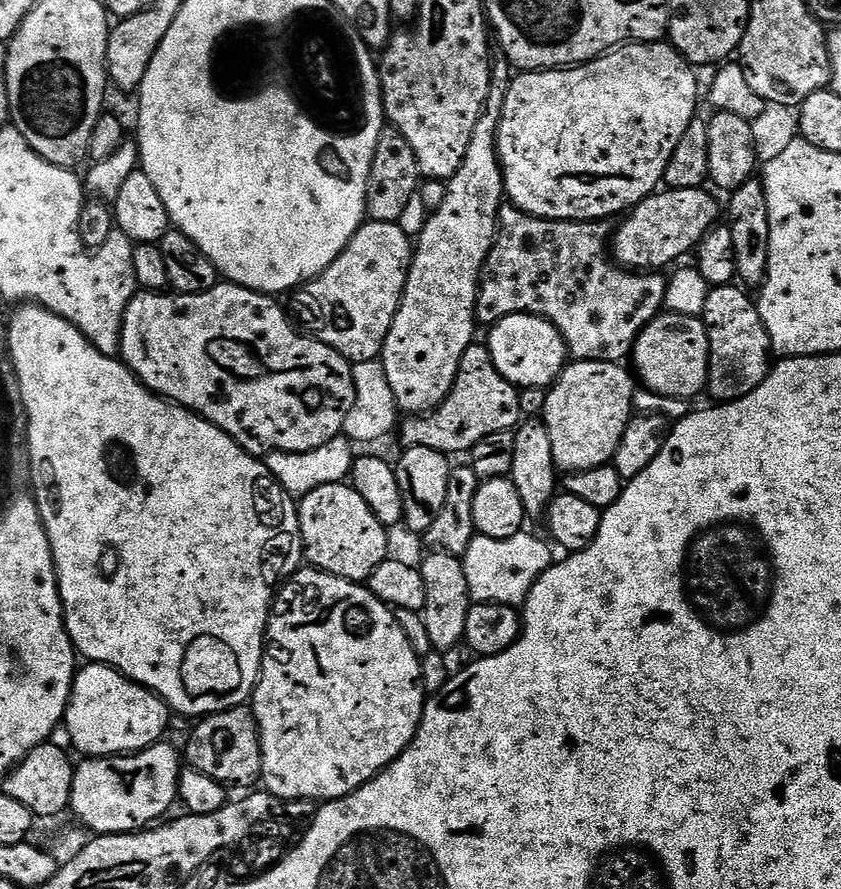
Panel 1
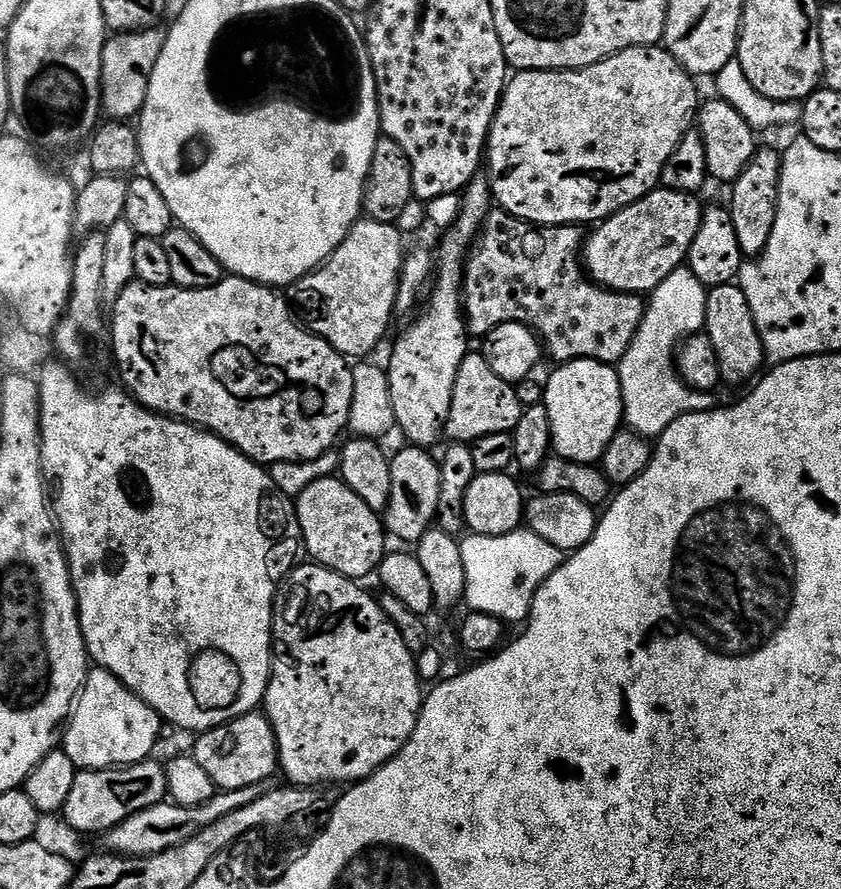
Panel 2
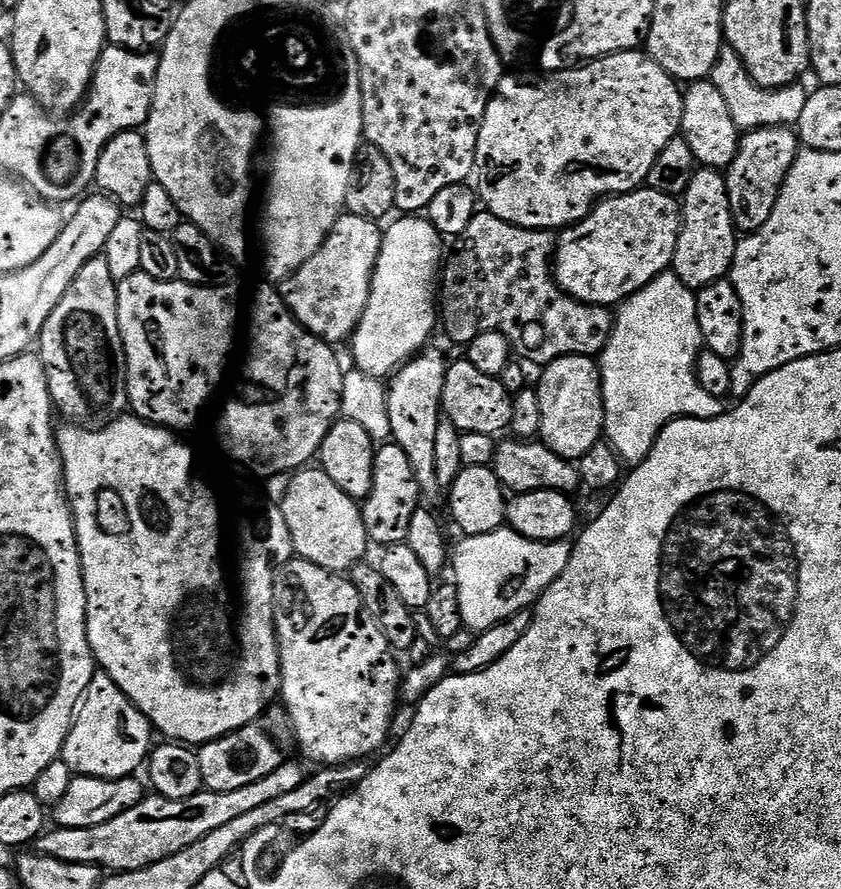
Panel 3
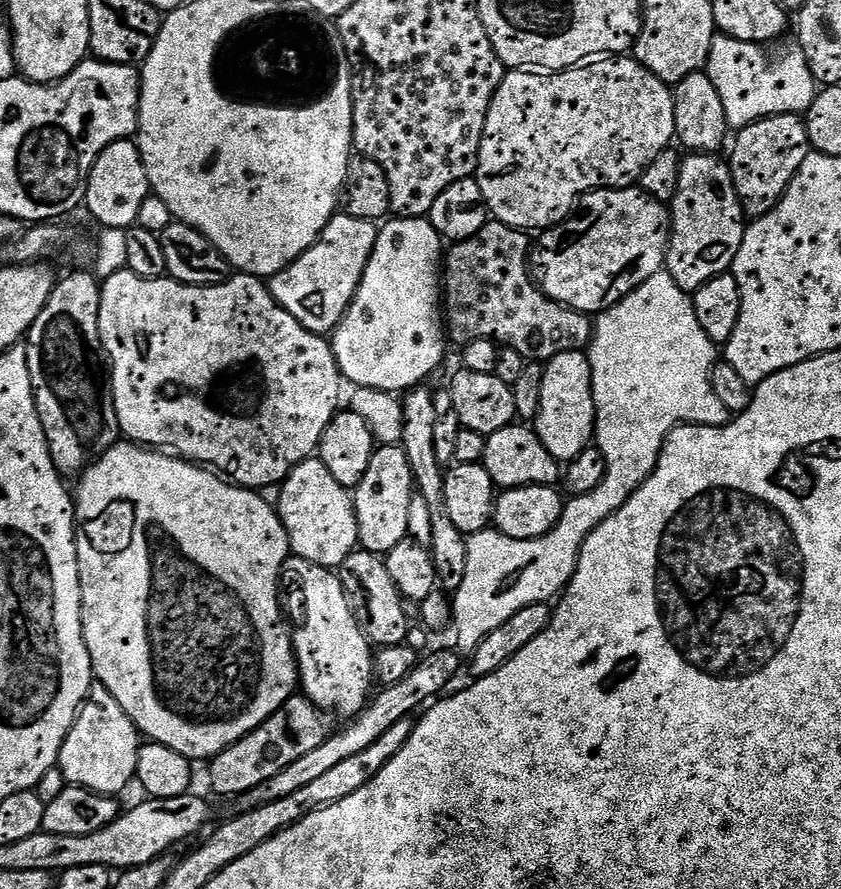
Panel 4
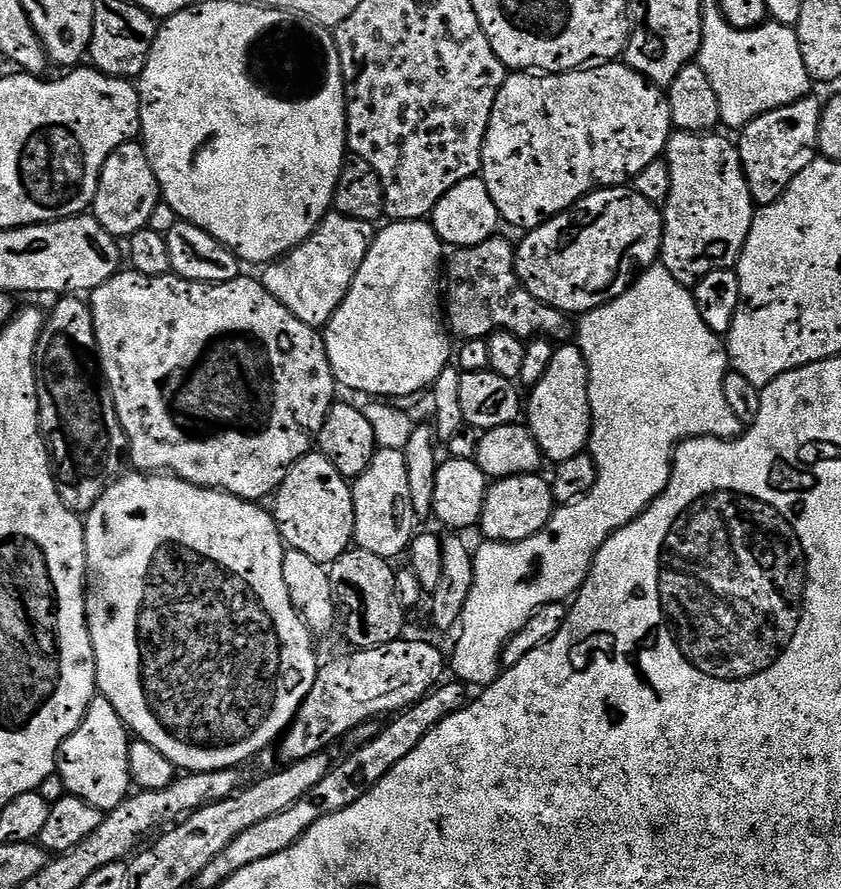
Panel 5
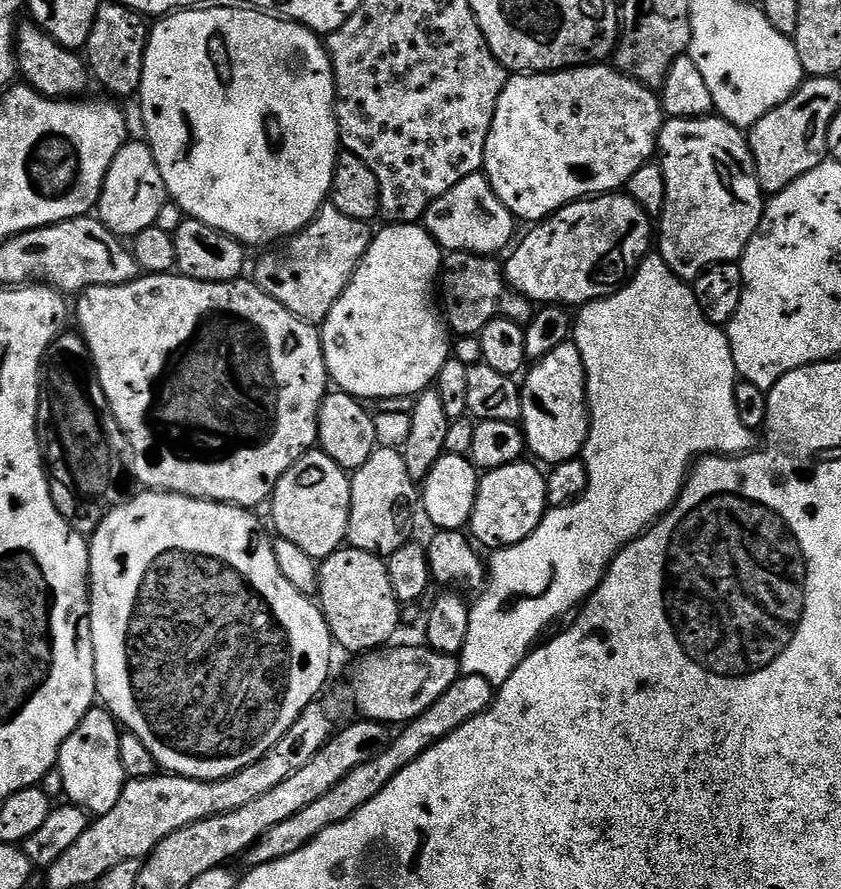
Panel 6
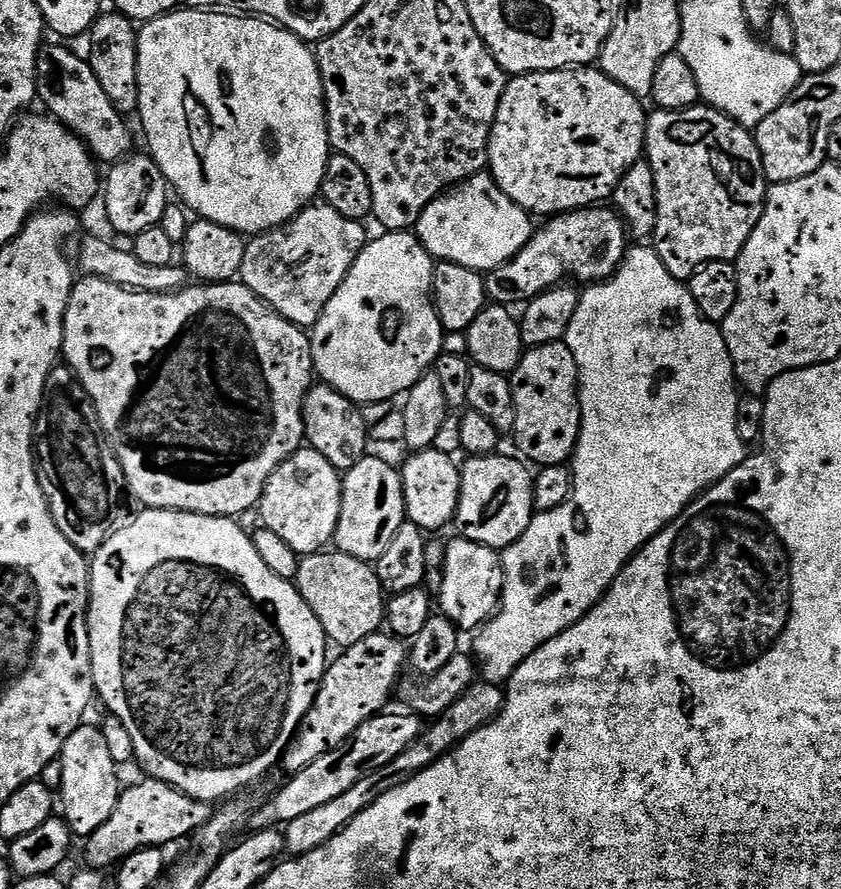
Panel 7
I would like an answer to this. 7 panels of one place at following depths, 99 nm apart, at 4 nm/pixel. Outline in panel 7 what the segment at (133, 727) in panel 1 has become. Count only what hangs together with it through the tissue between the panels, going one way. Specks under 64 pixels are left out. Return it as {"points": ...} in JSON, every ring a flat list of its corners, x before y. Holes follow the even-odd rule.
{"points":[[81,723,80,727,74,730,74,734,70,734,70,738,66,738,64,749,60,751,58,757,62,762,62,786,58,793,59,799,62,801,62,808,64,804,62,816,68,821,68,827,72,829,73,833,81,838,92,836,94,830,98,830,98,826,102,826,102,822,106,822,112,817,114,806,118,806,118,798,122,791,122,783,120,784,119,778,116,777,118,766,110,754,102,730,95,723,93,725,88,723]]}

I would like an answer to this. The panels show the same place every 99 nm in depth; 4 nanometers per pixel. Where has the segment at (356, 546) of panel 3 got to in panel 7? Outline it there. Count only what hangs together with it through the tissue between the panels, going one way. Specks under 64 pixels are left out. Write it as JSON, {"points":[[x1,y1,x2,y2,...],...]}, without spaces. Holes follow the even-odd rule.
{"points":[[301,446,290,458,286,458,276,467,274,474,260,495,258,513,263,527,274,530,290,550,301,557,312,552,323,552,333,543,342,506,341,473,336,471,318,450,311,446]]}

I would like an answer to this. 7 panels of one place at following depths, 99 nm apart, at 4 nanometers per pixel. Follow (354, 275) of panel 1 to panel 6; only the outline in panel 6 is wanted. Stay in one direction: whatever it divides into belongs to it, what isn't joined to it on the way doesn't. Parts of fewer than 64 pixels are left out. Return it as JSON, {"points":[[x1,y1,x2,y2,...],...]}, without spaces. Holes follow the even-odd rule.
{"points":[[325,206,301,232,297,232,287,243,265,251,268,253,256,264,254,282,266,294,270,294,270,298,274,298,274,302,282,302,282,306,286,306,286,310,290,310,290,314,294,314,300,320,313,326,323,325,334,302,338,302,338,298,342,298,346,286,352,281,352,275,362,262,366,250,372,245,374,232,373,229,368,228,371,227,365,221,349,218,348,215,342,214,342,210]]}

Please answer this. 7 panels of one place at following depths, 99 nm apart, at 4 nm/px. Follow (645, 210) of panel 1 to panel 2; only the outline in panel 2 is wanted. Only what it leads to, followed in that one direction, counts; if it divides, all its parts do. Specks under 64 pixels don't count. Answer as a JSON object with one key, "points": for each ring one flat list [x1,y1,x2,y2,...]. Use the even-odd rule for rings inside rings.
{"points":[[660,186,655,192,646,194,638,202,618,210,603,221,589,240,587,237,582,248,582,264,592,283,609,288,612,292,651,294,675,268,681,267,688,259,688,251,700,225,702,211,702,204,696,199,695,195]]}

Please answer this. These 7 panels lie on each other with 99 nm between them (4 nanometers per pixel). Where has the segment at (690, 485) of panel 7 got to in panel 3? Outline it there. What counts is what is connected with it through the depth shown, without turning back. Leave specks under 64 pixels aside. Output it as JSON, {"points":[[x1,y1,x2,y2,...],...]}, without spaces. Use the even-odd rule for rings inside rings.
{"points":[[663,272,642,291,635,292,629,300,619,305,614,316,612,337,600,353,598,363,600,385,604,394,606,440,625,465,642,463,656,445,658,434,670,421,680,420,684,416,709,420,718,418,726,410,725,401,707,392,696,377,696,363,703,348,702,330,698,326,696,292,685,286,675,272],[505,526,496,532,490,534,478,534,477,536,464,536,461,539,461,544,454,548,454,555,450,560,451,571,456,571,454,583,458,590,458,602,461,603,461,618,463,620,463,627,473,634,481,634,488,629,494,627,496,624,502,623,504,620,510,619,519,612,531,609,533,605,539,601,540,597,544,595,544,591,550,587,555,580,562,574,562,570,566,570,566,566,572,557,573,545,562,540,531,540,522,534,512,531,511,527]]}

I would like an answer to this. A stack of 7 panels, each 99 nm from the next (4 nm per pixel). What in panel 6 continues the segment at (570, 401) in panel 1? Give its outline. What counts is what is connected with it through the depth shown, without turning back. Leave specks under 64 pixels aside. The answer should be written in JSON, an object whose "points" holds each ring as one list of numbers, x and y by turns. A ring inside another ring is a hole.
{"points":[[575,342,550,350,550,354,527,369,520,401,522,414,519,423,524,429,524,442,527,451,537,456,537,461,545,460,545,465,551,466,575,460,583,453,588,440,588,379,582,354,578,354]]}

